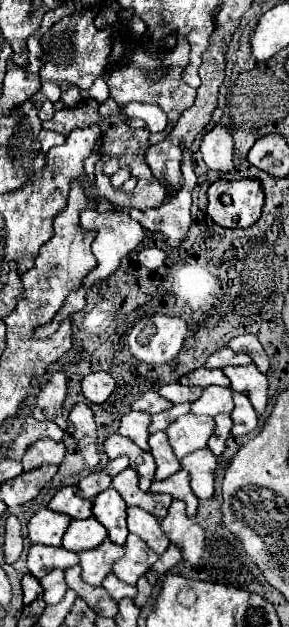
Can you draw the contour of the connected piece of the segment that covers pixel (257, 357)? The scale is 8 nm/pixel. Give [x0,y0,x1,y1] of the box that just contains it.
[228,334,268,372]

